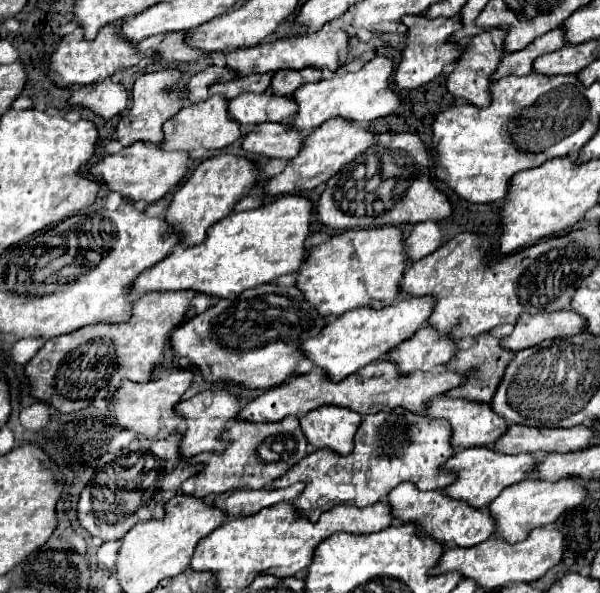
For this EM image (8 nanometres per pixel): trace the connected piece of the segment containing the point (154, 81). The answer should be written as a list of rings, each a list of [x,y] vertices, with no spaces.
[[[166,69],[166,71],[154,71],[140,75],[134,83],[134,99],[132,107],[126,109],[116,125],[116,139],[128,147],[136,141],[142,143],[160,143],[162,141],[162,125],[178,113],[182,107],[188,105],[188,99],[184,99],[184,87],[186,87],[188,77],[178,73],[176,69]]]

